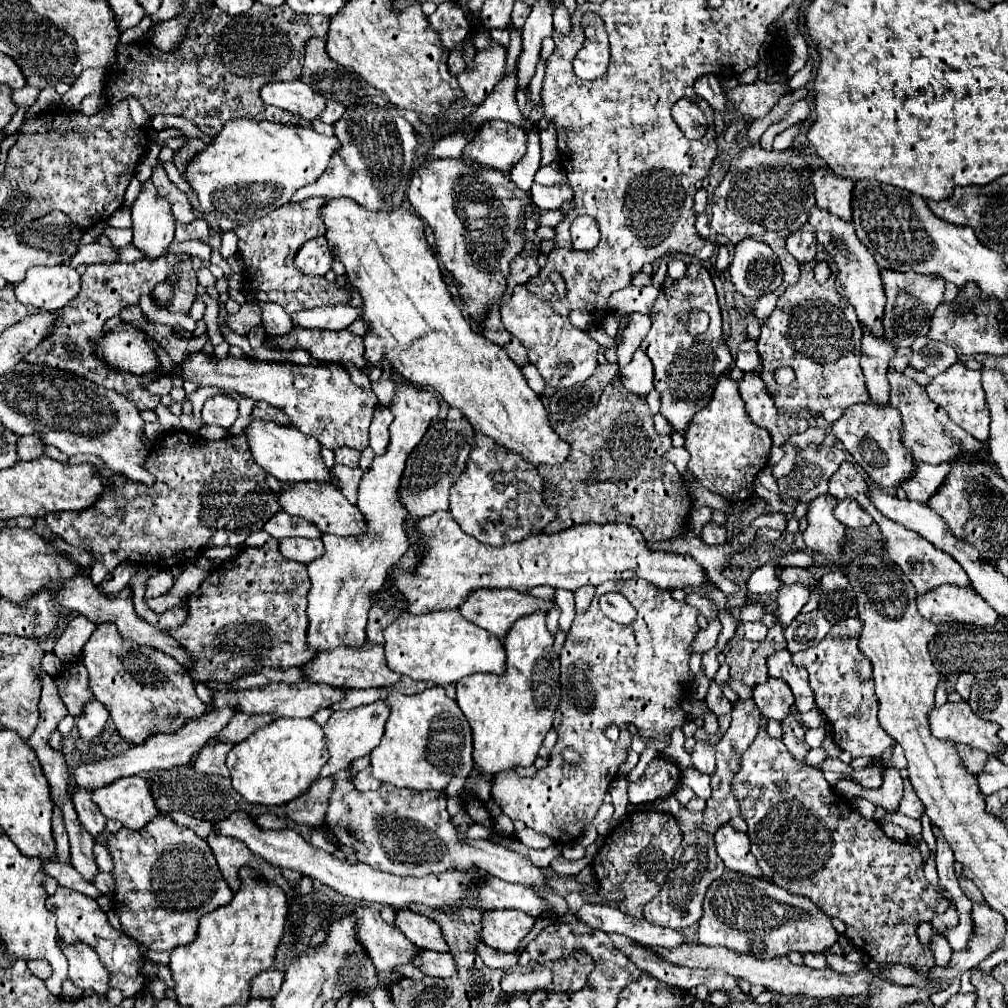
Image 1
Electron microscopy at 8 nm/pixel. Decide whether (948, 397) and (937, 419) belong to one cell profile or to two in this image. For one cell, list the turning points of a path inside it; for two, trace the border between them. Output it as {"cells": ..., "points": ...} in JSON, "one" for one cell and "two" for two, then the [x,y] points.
{"cells":"two","points":[[925,387],[928,397],[940,407],[943,407],[943,410],[947,411],[950,419],[973,437]]}

